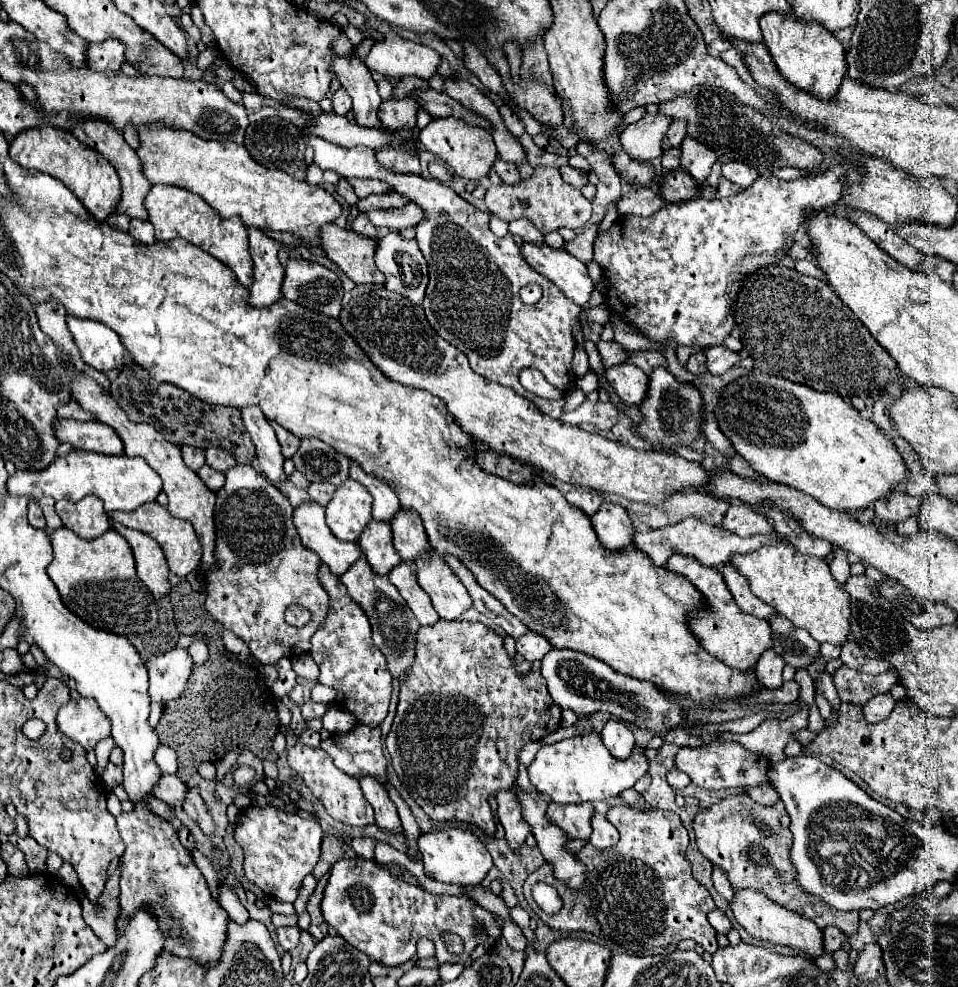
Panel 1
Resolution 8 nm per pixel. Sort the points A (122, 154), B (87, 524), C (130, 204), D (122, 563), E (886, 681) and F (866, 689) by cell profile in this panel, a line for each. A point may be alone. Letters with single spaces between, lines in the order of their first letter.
A C
B
D
E F

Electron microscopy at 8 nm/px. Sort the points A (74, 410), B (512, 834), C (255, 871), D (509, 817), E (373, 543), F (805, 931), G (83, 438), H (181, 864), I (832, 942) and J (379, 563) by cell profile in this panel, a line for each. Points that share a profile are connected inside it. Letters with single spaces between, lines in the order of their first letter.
A
B D
C
E J
F
G
H
I

